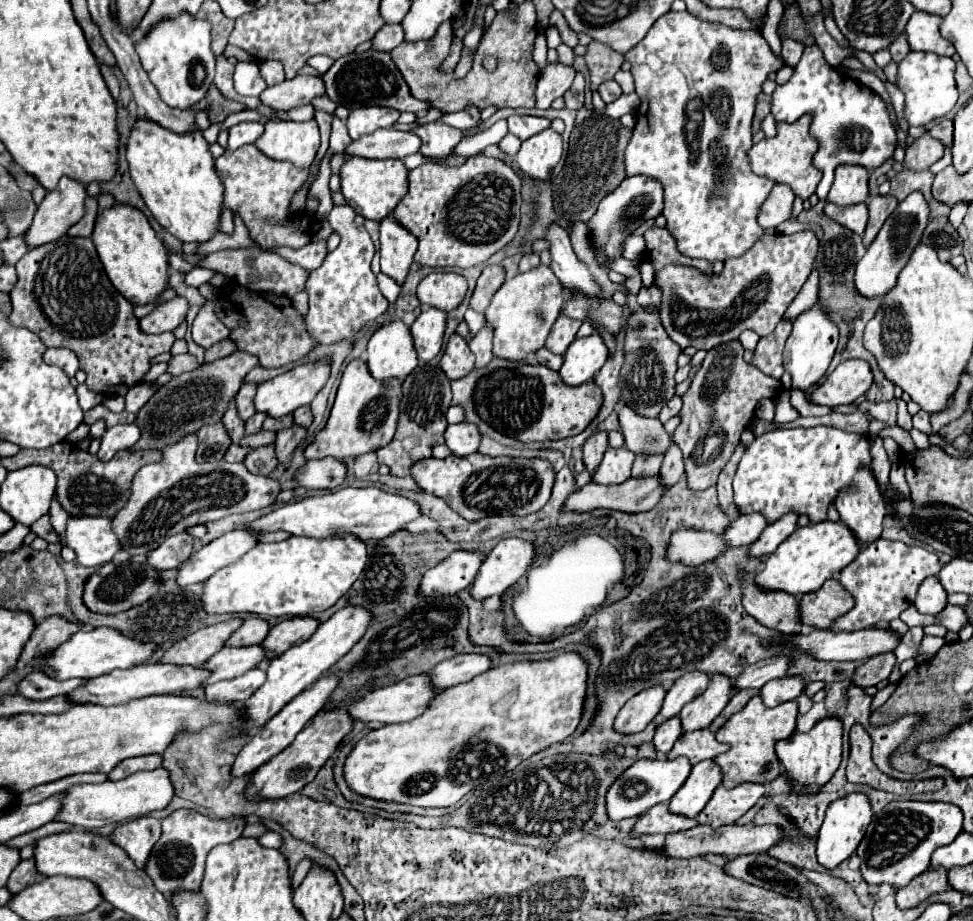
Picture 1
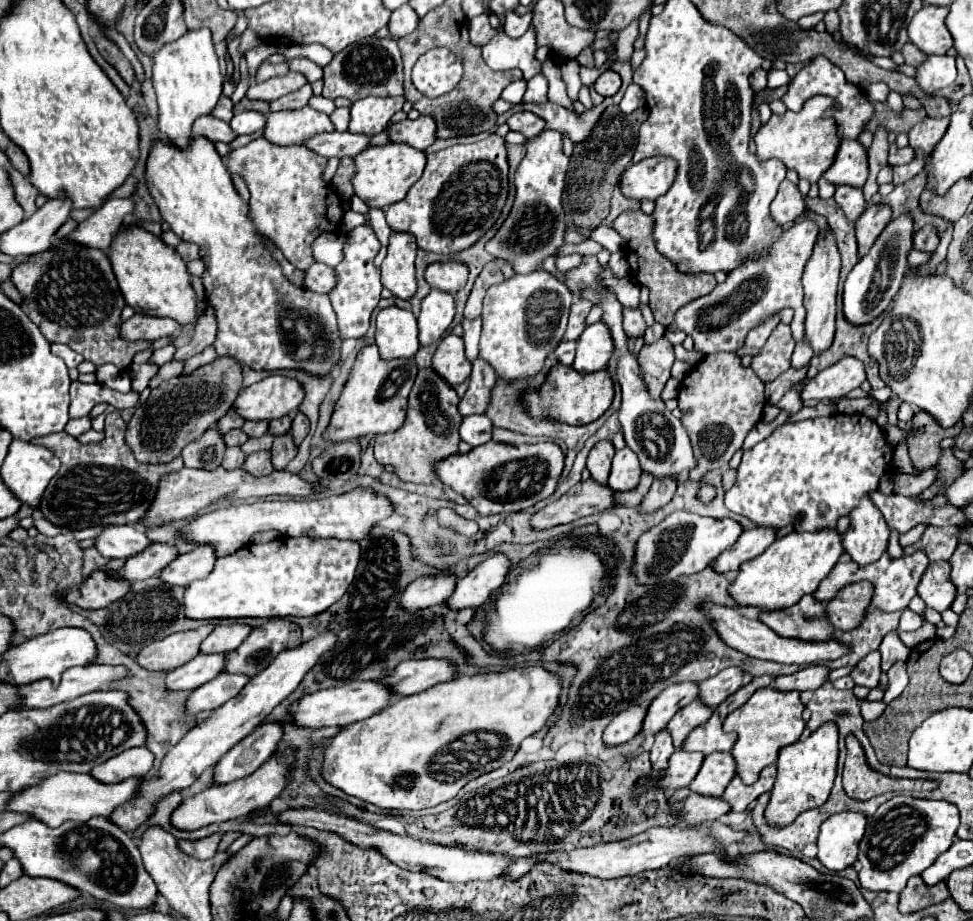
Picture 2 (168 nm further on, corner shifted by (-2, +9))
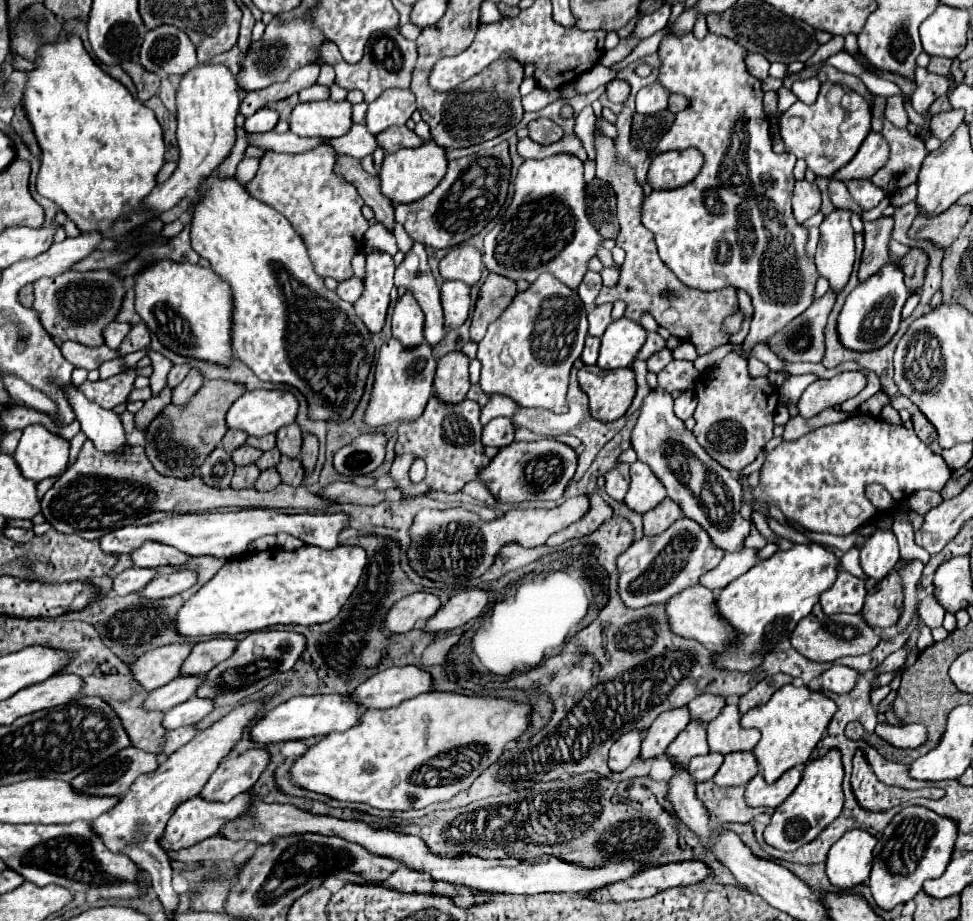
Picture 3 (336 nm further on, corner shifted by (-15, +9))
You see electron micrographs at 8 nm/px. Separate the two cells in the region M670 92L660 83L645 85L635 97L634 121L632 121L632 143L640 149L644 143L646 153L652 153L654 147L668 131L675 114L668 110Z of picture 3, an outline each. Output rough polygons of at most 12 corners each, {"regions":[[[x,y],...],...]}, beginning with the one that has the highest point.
{"regions":[[[660,83],[645,85],[635,97],[635,112],[664,111],[670,92]],[[669,111],[643,115],[634,112],[632,143],[646,153],[675,119]]]}

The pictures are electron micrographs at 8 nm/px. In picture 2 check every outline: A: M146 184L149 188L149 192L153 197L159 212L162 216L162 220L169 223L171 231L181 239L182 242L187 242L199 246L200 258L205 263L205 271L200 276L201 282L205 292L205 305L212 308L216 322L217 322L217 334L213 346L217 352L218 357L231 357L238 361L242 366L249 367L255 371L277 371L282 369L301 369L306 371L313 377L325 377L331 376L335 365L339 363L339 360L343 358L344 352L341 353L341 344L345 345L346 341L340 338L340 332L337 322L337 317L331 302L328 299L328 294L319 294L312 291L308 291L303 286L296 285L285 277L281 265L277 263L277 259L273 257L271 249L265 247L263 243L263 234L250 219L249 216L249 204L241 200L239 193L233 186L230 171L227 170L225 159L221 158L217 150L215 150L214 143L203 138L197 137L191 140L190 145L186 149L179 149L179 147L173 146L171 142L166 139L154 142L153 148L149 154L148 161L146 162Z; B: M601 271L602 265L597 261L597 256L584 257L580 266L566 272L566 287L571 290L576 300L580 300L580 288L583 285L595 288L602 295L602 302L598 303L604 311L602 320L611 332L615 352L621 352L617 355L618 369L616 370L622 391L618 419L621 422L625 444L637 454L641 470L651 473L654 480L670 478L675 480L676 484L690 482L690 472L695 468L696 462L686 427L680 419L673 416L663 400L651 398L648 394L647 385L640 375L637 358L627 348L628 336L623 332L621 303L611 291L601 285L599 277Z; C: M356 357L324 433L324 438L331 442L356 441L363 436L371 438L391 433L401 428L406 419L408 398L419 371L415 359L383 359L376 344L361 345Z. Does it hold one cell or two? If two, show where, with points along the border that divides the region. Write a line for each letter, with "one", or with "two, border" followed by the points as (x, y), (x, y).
A: one
B: one
C: one

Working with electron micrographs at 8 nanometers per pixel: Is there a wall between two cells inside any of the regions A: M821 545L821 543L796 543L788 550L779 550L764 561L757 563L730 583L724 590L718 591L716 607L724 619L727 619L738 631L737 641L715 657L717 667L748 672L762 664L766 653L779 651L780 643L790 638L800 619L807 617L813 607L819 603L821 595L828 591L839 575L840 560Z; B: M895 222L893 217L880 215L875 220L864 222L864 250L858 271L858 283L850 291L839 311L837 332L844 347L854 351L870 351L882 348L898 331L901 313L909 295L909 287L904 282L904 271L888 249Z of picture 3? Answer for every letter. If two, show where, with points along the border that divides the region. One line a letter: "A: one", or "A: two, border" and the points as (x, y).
A: one
B: two, border (892, 259), (876, 271), (860, 282)

